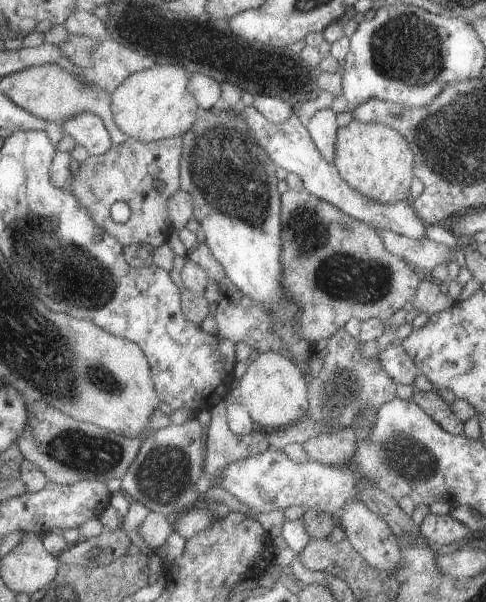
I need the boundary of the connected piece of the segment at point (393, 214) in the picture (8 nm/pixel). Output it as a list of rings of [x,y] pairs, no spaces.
[[[237,104],[233,105],[232,109],[234,109],[234,113],[242,115],[246,119],[246,125],[250,125],[251,134],[277,165],[288,173],[295,173],[302,177],[304,187],[311,191],[312,195],[317,195],[320,199],[339,207],[344,213],[364,221],[364,223],[369,223],[376,229],[380,229],[380,227],[390,229],[390,231],[418,240],[426,235],[425,221],[418,215],[411,200],[386,205],[386,203],[378,203],[378,201],[362,195],[360,191],[352,189],[350,184],[341,176],[337,165],[332,165],[324,159],[324,156],[316,147],[314,139],[312,139],[310,130],[302,123],[296,110],[288,121],[275,124],[268,121],[253,105]]]

